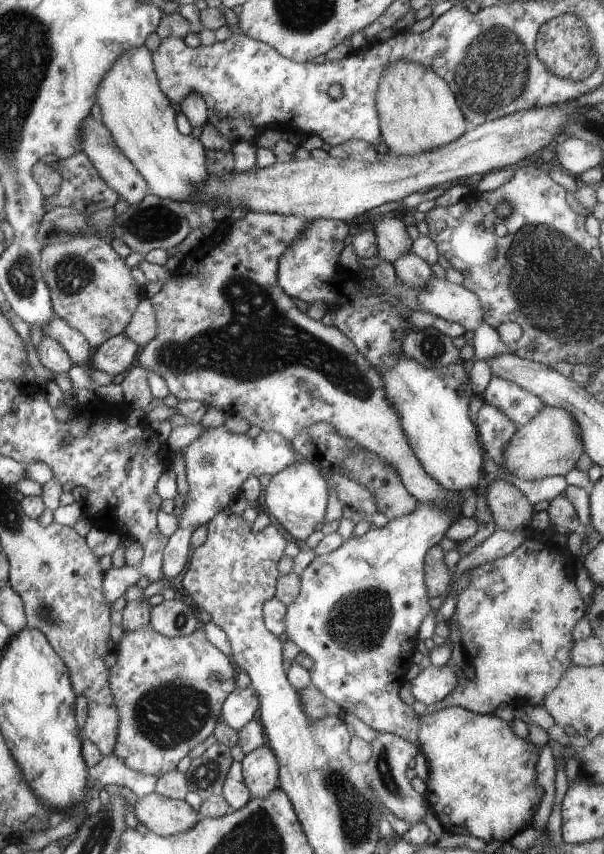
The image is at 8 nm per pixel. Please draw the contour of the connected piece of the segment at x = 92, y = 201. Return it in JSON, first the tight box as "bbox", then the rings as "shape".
{"bbox":[44,150,119,213],"shape":[[[83,150],[65,159],[60,159],[56,162],[54,169],[62,177],[61,187],[54,196],[44,196],[44,206],[47,212],[54,207],[68,207],[73,208],[78,213],[92,213],[109,206],[114,207],[118,202],[119,194],[99,175],[93,162]]]}

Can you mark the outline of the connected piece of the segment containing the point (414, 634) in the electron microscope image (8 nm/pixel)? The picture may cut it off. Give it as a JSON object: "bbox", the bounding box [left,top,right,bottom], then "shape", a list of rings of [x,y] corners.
{"bbox":[282,491,474,741],"shape":[[[461,491],[460,493],[453,492],[455,502],[446,507],[440,507],[439,503],[418,503],[416,510],[412,514],[404,515],[402,518],[392,519],[383,528],[372,526],[366,534],[359,538],[349,538],[343,542],[336,550],[315,556],[307,569],[300,574],[299,579],[301,587],[297,594],[297,599],[287,606],[285,612],[285,632],[282,639],[291,640],[295,642],[302,650],[306,652],[314,661],[314,666],[309,670],[311,672],[311,684],[320,692],[334,702],[341,706],[341,710],[352,712],[362,722],[371,726],[374,730],[382,733],[392,733],[409,741],[416,741],[419,735],[419,717],[412,707],[406,705],[400,699],[400,689],[407,682],[410,674],[414,671],[415,665],[412,662],[412,655],[416,652],[416,647],[419,642],[418,628],[422,619],[430,612],[432,606],[430,605],[430,596],[427,593],[425,583],[424,561],[428,550],[435,544],[439,544],[440,540],[444,538],[446,530],[453,524],[454,520],[460,516],[460,512],[469,511],[470,504],[474,499],[474,491]]]}

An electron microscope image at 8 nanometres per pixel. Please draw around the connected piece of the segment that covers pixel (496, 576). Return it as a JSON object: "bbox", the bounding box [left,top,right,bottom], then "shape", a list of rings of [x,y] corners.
{"bbox":[453,540,587,706],"shape":[[[526,540],[506,556],[485,562],[477,568],[470,569],[473,584],[463,590],[453,613],[460,626],[461,644],[466,650],[468,661],[474,665],[475,674],[488,688],[484,694],[492,700],[511,704],[512,706],[542,706],[546,694],[551,691],[562,678],[562,675],[573,664],[570,653],[574,638],[571,630],[585,615],[587,604],[584,603],[575,581],[566,578],[562,556],[542,544],[538,540]]]}

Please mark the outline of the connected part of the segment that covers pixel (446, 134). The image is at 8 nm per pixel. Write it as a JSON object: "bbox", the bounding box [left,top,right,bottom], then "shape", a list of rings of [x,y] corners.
{"bbox":[376,60,466,156],"shape":[[[399,60],[390,63],[380,79],[377,88],[376,106],[379,116],[379,125],[383,141],[389,146],[392,156],[414,156],[425,153],[454,142],[466,133],[466,118],[452,92],[450,85],[430,67],[421,64]]]}

